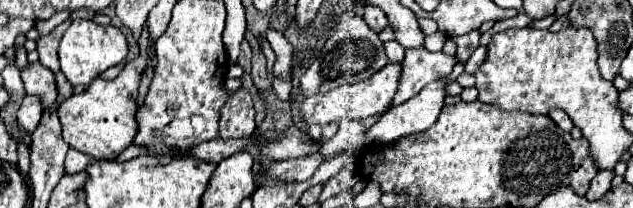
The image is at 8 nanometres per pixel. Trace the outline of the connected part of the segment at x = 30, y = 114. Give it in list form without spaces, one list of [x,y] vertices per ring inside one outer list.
[[[27,95],[23,99],[23,105],[21,105],[21,111],[19,111],[19,119],[21,119],[21,125],[23,129],[27,131],[35,131],[39,121],[43,117],[43,107],[41,107],[41,101],[39,97],[35,95]]]

